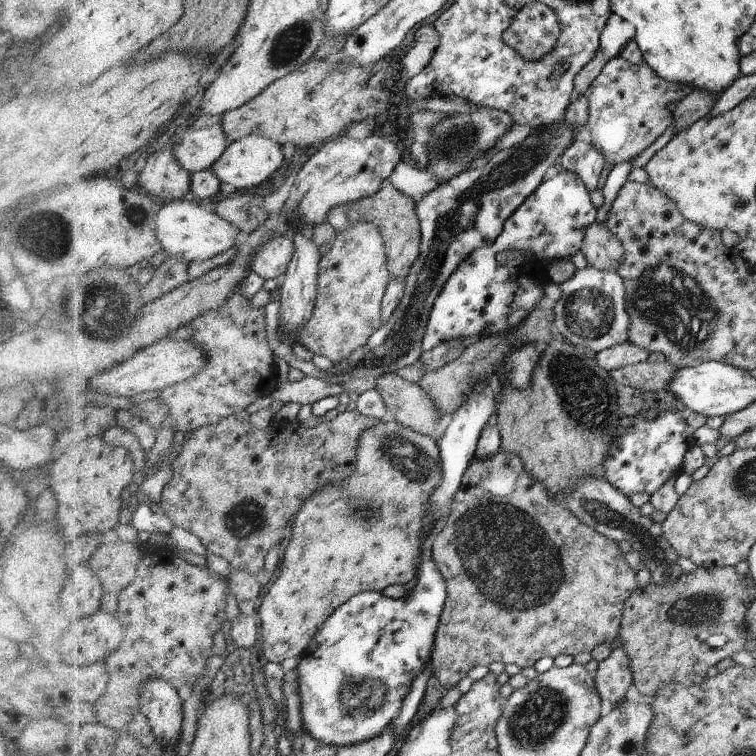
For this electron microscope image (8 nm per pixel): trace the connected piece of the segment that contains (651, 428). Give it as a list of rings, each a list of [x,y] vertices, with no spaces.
[[[680,408],[663,412],[661,415],[648,411],[634,417],[630,432],[623,430],[622,436],[619,436],[609,448],[609,456],[603,465],[603,478],[624,494],[631,496],[637,492],[648,492],[651,495],[668,480],[670,475],[676,475],[682,464],[682,456],[688,450],[686,422],[682,420],[680,414],[676,414],[676,411],[680,411]]]

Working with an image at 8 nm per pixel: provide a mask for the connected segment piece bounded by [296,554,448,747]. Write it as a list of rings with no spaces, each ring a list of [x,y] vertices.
[[[430,554],[421,557],[419,565],[418,582],[416,586],[401,599],[391,599],[386,596],[386,592],[382,591],[366,591],[362,594],[358,593],[348,600],[346,604],[342,604],[342,608],[334,611],[328,619],[325,620],[324,626],[320,628],[318,634],[310,641],[309,647],[303,652],[301,661],[296,669],[299,671],[297,682],[299,684],[299,696],[301,697],[301,716],[303,717],[303,728],[318,739],[318,742],[328,745],[329,747],[352,747],[358,743],[364,743],[383,734],[383,731],[390,725],[390,722],[398,716],[398,710],[402,708],[402,702],[406,698],[406,694],[410,692],[410,686],[414,682],[414,678],[426,668],[424,664],[430,660],[430,652],[434,646],[434,632],[436,626],[439,625],[441,614],[444,610],[448,593],[445,591],[445,580],[442,573],[437,569],[437,565],[431,559]]]

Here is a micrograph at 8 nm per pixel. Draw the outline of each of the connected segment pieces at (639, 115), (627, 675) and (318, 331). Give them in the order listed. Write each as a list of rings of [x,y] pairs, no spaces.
[[[620,56],[612,57],[604,65],[602,72],[592,81],[587,90],[591,145],[602,153],[605,162],[614,164],[628,163],[644,152],[660,136],[673,120],[673,110],[686,96],[687,89],[676,83],[668,82],[650,68],[646,62],[635,65]]]
[[[621,646],[600,662],[594,673],[597,691],[605,708],[625,701],[626,691],[634,682],[630,662]]]
[[[351,222],[350,228],[336,232],[330,252],[321,260],[321,272],[318,275],[318,300],[314,318],[309,322],[309,326],[299,333],[298,342],[318,356],[326,356],[335,364],[348,359],[354,351],[364,347],[382,326],[381,304],[384,302],[389,281],[388,253],[377,225]]]

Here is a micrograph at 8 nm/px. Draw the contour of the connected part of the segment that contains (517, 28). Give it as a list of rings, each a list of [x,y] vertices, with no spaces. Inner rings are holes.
[[[536,1],[516,11],[511,25],[502,32],[502,41],[524,58],[535,61],[554,50],[561,35],[557,14]]]

